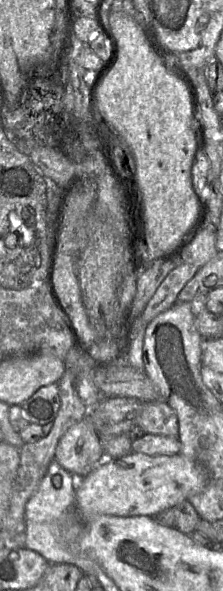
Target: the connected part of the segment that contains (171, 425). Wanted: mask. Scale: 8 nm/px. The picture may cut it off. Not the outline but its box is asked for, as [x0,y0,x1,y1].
[137,400,179,438]

